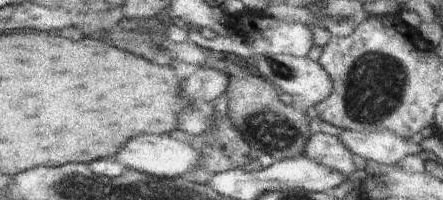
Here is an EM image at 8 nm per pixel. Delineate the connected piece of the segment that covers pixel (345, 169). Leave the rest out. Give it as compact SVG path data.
M315 133L307 139L302 157L339 171L342 175L352 176L357 169L354 166L351 151L336 136L325 133Z

